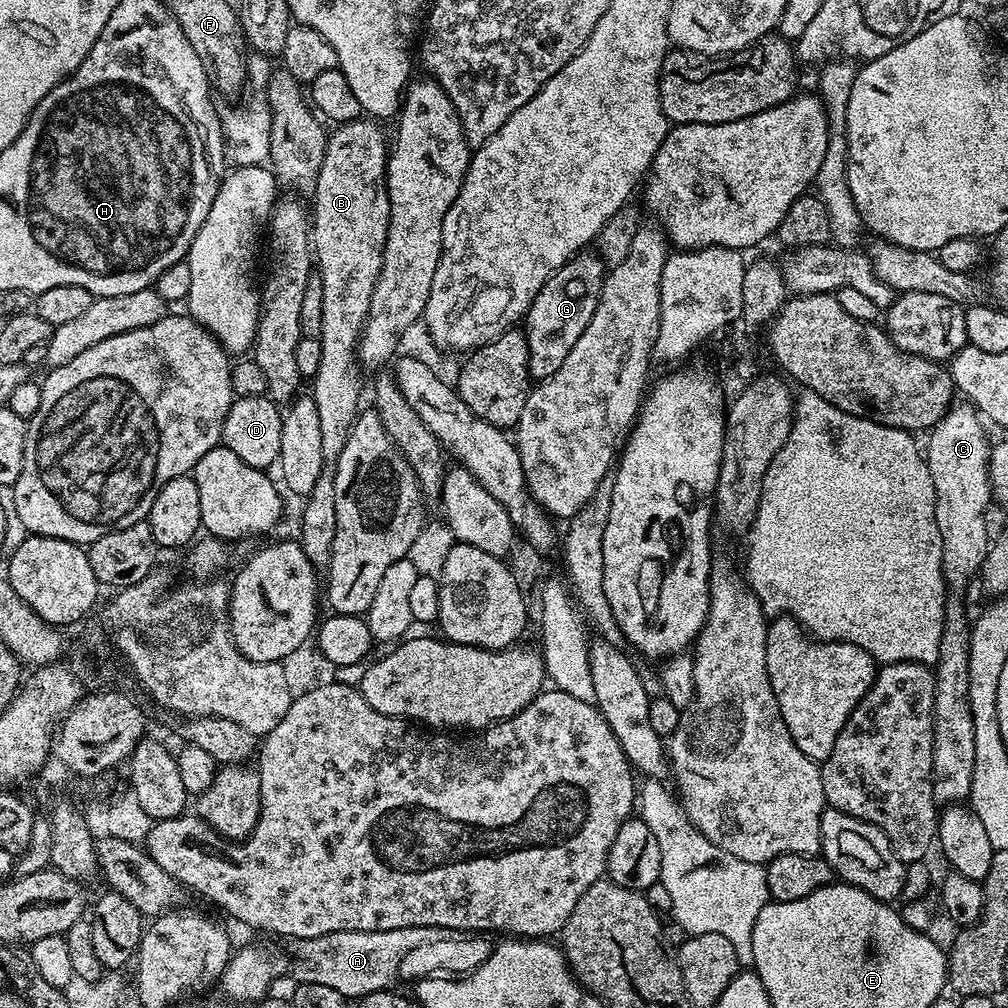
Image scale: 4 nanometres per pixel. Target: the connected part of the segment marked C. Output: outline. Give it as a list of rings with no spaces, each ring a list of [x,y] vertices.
[[[953,403],[941,420],[927,433],[926,459],[930,478],[934,478],[934,518],[942,534],[942,562],[940,569],[944,575],[946,595],[944,598],[944,629],[940,643],[940,659],[934,665],[936,673],[936,693],[934,694],[934,750],[932,751],[932,793],[937,805],[958,804],[969,799],[974,771],[974,718],[970,706],[970,674],[968,654],[970,618],[964,609],[964,595],[972,584],[972,579],[981,575],[984,559],[990,547],[988,536],[988,504],[993,503],[992,487],[988,482],[988,454],[990,439],[984,433],[985,421],[978,415],[971,403]]]

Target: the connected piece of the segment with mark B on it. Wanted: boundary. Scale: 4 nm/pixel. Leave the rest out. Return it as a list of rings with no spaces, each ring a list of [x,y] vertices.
[[[361,118],[335,125],[328,132],[322,170],[318,170],[316,191],[310,197],[310,239],[314,249],[314,264],[322,282],[322,330],[319,335],[322,358],[316,376],[310,380],[310,394],[318,408],[319,425],[322,426],[322,454],[328,462],[336,461],[342,454],[342,446],[346,446],[352,421],[358,415],[356,403],[360,400],[362,369],[358,363],[356,345],[360,343],[360,335],[370,310],[370,298],[382,270],[390,222],[386,179],[390,148],[389,145],[384,145],[384,132],[379,127],[383,128],[375,119]]]

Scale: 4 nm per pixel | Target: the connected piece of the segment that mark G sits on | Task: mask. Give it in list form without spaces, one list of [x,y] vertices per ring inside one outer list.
[[[585,250],[568,260],[549,278],[546,286],[528,307],[522,331],[528,343],[528,374],[533,381],[550,378],[566,362],[566,354],[574,350],[574,342],[582,338],[582,330],[590,326],[604,285],[606,269],[599,255]]]

